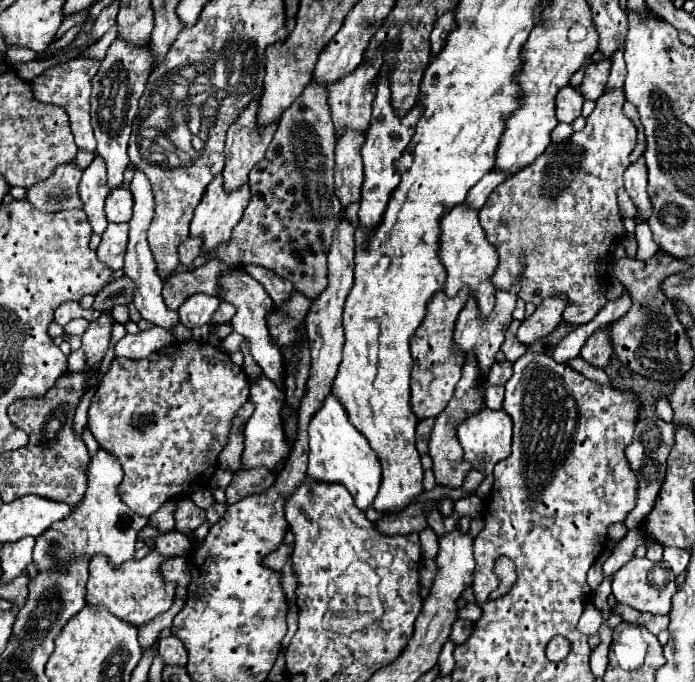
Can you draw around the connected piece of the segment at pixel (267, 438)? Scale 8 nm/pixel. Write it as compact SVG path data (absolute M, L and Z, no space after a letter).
M259 376L257 382L251 384L251 396L249 400L255 404L255 412L251 420L245 426L245 452L243 452L243 468L257 468L257 466L267 466L273 470L283 458L287 458L287 442L285 442L285 432L281 426L281 408L285 406L285 390L279 388L277 384L271 384L267 376Z

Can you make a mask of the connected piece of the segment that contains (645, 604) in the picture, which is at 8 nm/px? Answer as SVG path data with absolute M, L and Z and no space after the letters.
M631 558L619 572L613 576L613 596L619 604L631 606L639 612L651 612L651 614L669 614L671 610L671 598L677 592L675 574L671 572L669 564L665 560L651 562L649 558Z

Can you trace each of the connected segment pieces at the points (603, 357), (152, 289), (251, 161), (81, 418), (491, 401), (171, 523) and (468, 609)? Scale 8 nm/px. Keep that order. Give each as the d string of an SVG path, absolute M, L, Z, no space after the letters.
M607 326L599 328L597 332L593 332L589 336L589 340L585 342L585 346L581 348L581 358L587 360L589 364L597 366L597 368L605 368L609 358L611 358L611 340L607 340Z
M135 170L135 178L131 182L131 194L135 198L135 208L133 208L133 218L129 220L129 246L127 246L127 254L125 254L125 274L129 278L135 280L135 308L139 310L141 318L155 324L155 326L161 326L165 330L173 330L173 326L179 322L179 316L177 312L169 310L161 298L161 286L163 282L159 280L159 274L157 274L157 264L153 260L153 254L151 254L151 248L147 244L147 228L151 224L151 216L153 216L153 192L151 192L151 184L149 180L145 180L145 174L143 172L137 172Z
M253 100L227 132L227 144L225 144L227 158L225 158L223 178L225 178L225 190L229 192L247 182L249 170L263 160L267 146L273 140L273 134L279 126L279 120L275 120L275 124L259 128L255 120L257 108L259 100Z
M95 384L95 388L91 388L91 392L87 392L87 396L83 396L83 402L81 402L81 406L77 408L77 414L75 414L75 418L73 418L73 428L75 428L77 434L83 434L83 428L85 428L85 424L87 424L87 402L89 402L91 396L95 394L97 386L99 386L99 384Z
M487 384L487 392L485 392L487 406L493 408L493 410L499 410L501 402L503 402L503 392L505 392L503 386L491 386L491 384Z
M169 500L169 502L165 502L151 518L149 518L149 522L151 524L155 524L159 530L163 530L163 532L171 532L171 530L175 530L175 518L173 518L173 510L175 510L175 506L177 506L177 502L173 502L173 500Z
M467 603L463 608L459 609L458 618L476 622L481 617L482 610L476 604Z

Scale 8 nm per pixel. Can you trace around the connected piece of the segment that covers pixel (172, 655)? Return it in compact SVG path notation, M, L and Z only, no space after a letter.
M173 634L169 638L159 640L159 654L163 656L165 664L177 664L177 666L187 664L187 650L185 650L183 642L179 638L175 638Z

